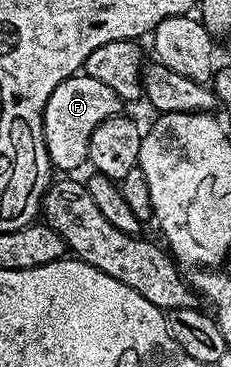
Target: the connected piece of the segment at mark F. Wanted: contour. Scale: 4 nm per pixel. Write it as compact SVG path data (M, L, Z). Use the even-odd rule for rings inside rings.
M75 75L61 81L52 91L52 95L46 104L46 110L42 113L42 135L46 138L46 149L50 152L50 163L55 170L74 169L77 165L86 165L90 155L90 140L96 130L105 121L111 121L123 112L119 90L114 89L108 83L100 83L100 79L92 79L85 75Z

